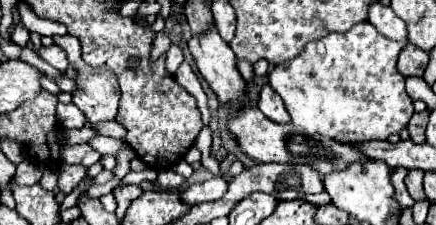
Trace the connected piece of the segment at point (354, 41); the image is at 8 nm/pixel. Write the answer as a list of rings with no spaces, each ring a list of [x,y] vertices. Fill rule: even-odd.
[[[368,21],[358,23],[348,33],[330,33],[314,43],[308,43],[306,51],[298,55],[298,59],[272,67],[268,73],[270,87],[282,97],[292,123],[310,135],[320,133],[344,143],[388,139],[388,135],[400,133],[414,115],[412,99],[404,89],[404,77],[396,71],[398,53],[404,45],[406,43],[386,39]]]

